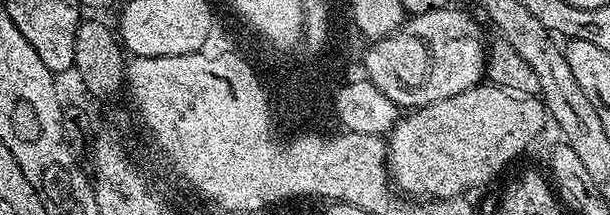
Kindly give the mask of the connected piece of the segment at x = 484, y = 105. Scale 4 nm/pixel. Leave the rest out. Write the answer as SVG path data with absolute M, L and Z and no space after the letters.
M478 85L471 89L467 89L463 93L455 93L455 97L447 97L443 101L435 101L426 107L418 107L412 113L399 118L387 135L387 166L392 182L394 184L397 182L398 189L406 191L406 193L401 193L404 193L409 197L417 196L428 197L431 199L456 199L464 196L466 194L464 191L469 191L472 187L479 186L480 183L491 182L492 179L512 161L512 159L519 158L520 155L528 149L529 142L544 129L545 123L547 124L545 104L537 95L524 95L518 91L509 91L506 87L499 87L496 85Z

